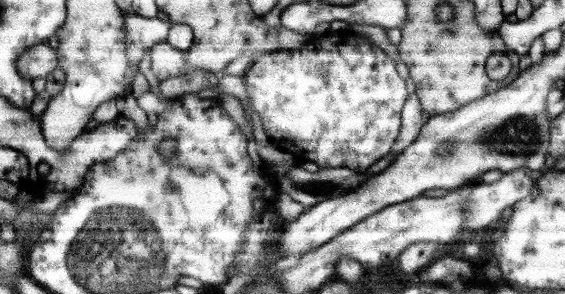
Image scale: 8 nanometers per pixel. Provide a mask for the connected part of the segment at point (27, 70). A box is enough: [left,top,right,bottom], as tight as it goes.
[16,44,58,81]

